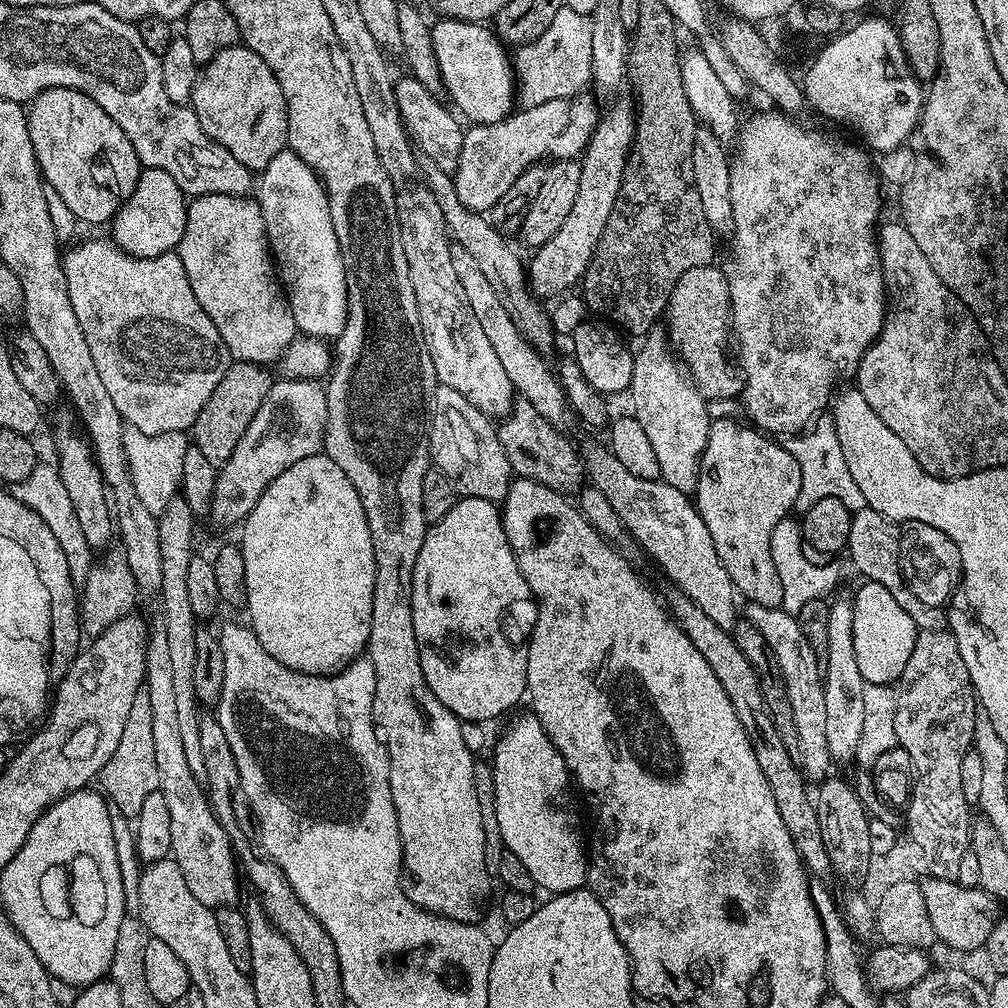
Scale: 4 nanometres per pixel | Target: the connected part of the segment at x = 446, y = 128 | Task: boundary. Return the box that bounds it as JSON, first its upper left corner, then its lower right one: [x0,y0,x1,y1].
[393,74,465,175]

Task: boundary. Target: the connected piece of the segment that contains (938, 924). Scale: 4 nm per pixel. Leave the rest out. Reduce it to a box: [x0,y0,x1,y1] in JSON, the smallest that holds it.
[919,876,1002,952]

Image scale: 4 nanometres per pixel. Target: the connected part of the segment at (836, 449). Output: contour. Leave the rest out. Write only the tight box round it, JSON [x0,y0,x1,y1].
[786,419,866,513]

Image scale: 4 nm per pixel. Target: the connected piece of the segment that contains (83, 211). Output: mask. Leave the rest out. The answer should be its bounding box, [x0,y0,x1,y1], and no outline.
[26,88,142,225]

